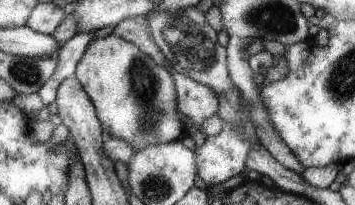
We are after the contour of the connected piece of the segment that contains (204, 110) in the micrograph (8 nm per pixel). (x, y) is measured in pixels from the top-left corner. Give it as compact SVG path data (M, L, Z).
M175 73L174 77L179 93L179 112L193 118L199 125L216 114L219 106L217 92L183 74Z

